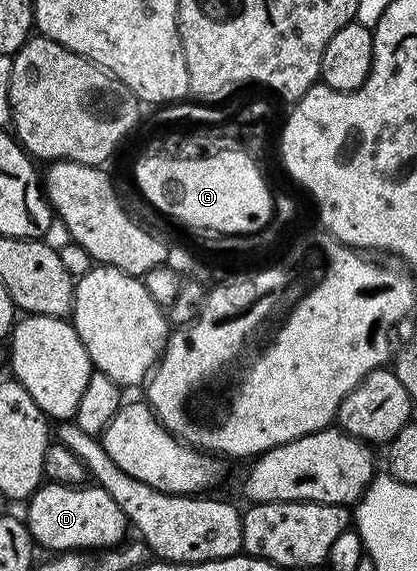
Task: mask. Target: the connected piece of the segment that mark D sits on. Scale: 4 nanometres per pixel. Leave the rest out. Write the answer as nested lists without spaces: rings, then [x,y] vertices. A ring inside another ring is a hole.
[[[45,481],[27,499],[26,525],[33,543],[44,552],[93,552],[116,546],[127,534],[130,523],[126,512],[102,487],[95,484],[64,485]]]

